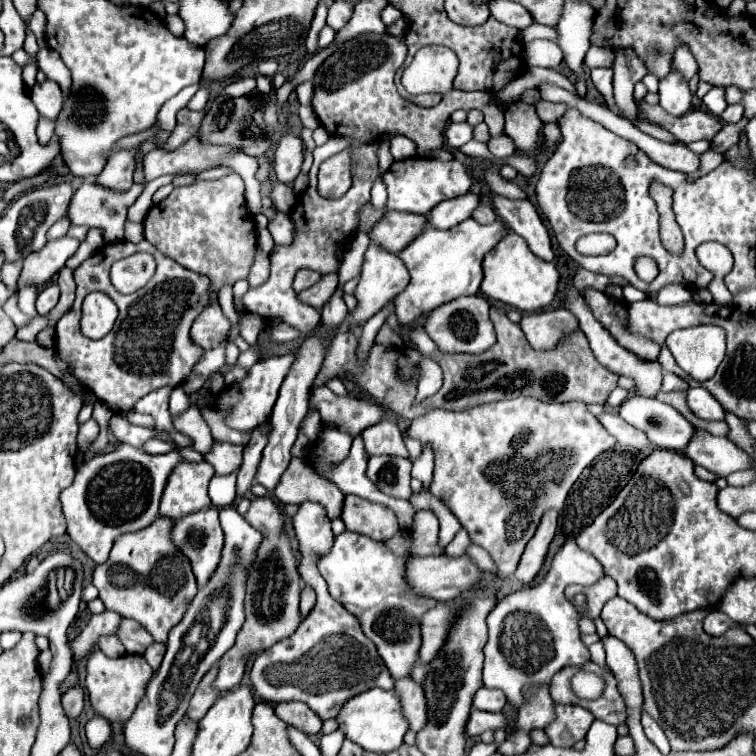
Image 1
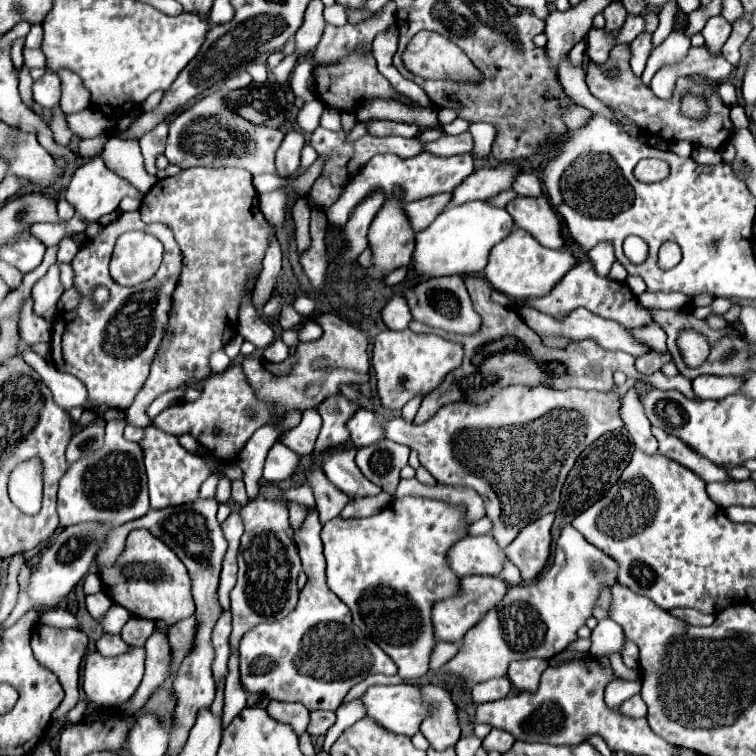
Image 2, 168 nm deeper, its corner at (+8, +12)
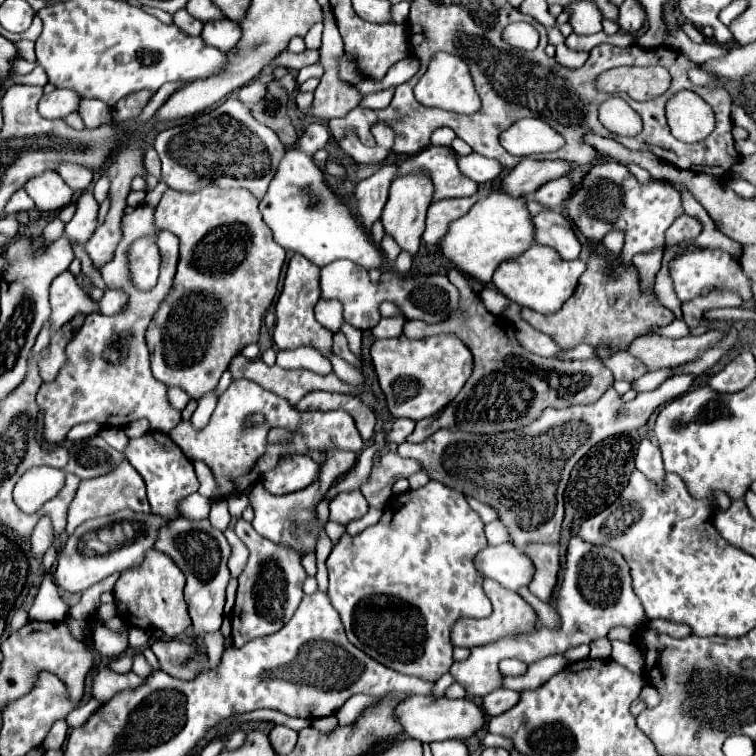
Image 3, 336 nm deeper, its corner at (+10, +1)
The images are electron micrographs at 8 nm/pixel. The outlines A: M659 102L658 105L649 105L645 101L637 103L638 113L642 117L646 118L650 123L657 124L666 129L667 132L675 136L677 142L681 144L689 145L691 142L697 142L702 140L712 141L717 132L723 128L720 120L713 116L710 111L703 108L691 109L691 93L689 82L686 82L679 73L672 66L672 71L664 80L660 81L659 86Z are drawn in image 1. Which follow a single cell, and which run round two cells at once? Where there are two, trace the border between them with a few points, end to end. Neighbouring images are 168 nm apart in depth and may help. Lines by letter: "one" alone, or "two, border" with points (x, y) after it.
A: two, border (658, 105), (669, 114), (676, 116), (691, 109)

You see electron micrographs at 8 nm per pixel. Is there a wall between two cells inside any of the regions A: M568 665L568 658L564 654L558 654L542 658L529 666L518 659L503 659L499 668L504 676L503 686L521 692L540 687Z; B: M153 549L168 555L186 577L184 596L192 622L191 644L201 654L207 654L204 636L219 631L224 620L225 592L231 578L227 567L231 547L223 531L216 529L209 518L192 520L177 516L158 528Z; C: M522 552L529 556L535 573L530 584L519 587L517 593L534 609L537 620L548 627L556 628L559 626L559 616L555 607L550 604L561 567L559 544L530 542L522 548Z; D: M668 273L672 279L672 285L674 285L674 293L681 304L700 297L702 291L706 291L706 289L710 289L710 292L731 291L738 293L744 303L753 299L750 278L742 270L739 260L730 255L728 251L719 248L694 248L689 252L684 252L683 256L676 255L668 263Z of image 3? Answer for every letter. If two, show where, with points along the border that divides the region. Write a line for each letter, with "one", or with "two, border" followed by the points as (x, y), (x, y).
A: two, border (528, 666), (525, 672), (519, 676), (504, 676)
B: one
C: two, border (527, 586), (539, 599), (550, 602)
D: one

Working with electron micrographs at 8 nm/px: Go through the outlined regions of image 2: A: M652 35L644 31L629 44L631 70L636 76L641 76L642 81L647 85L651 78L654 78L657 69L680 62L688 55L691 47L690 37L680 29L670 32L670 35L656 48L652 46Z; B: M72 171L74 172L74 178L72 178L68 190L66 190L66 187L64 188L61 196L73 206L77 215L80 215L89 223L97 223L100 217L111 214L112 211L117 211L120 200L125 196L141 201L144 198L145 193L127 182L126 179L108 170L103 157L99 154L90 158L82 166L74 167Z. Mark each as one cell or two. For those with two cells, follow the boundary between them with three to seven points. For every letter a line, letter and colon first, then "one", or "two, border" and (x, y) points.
A: two, border (654, 48), (645, 62), (641, 75)
B: one

